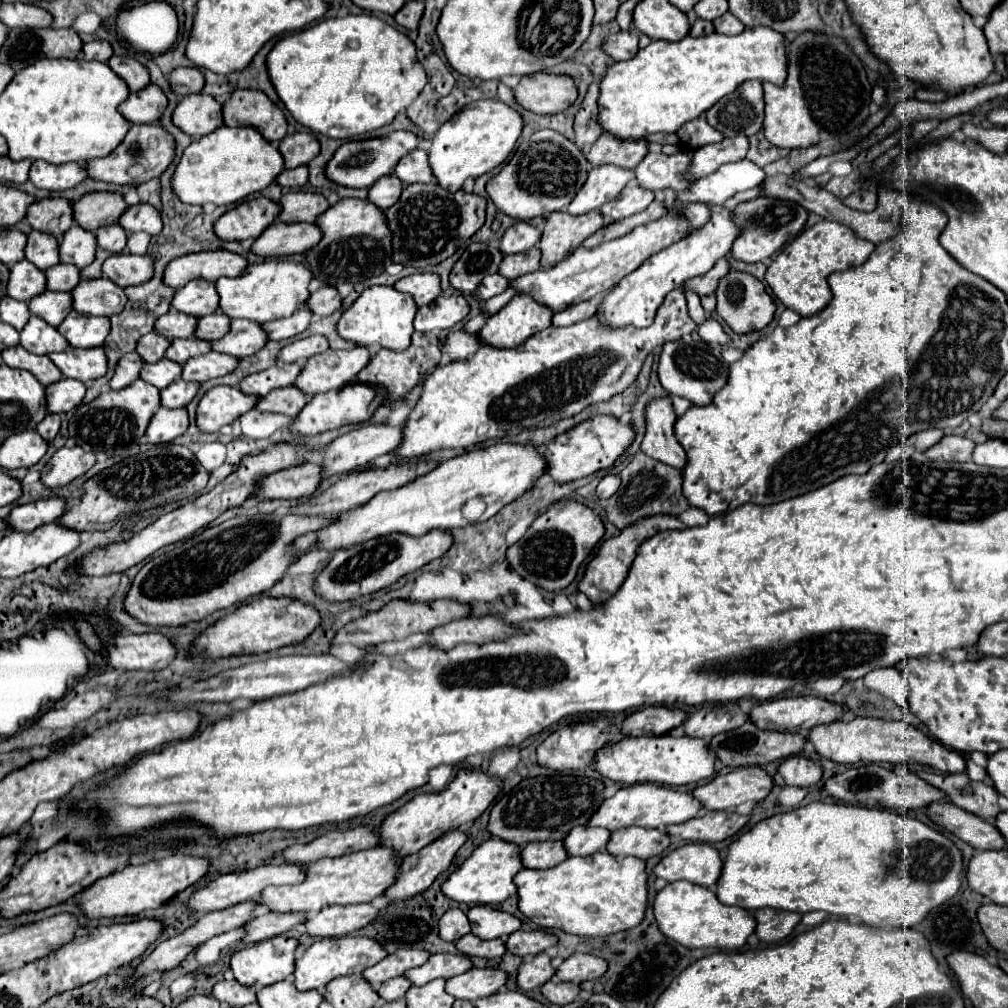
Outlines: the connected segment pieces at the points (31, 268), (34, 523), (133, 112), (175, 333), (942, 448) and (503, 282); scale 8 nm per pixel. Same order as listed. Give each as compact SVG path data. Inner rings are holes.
M21 260L11 268L7 294L11 298L29 302L37 294L43 294L47 290L47 278L45 272L35 268L35 264L29 264L29 260Z
M45 498L31 504L15 506L9 514L7 522L11 530L19 532L31 532L43 524L57 522L63 512L67 512L67 500L65 498Z
M149 84L143 90L131 94L121 106L119 112L131 122L131 124L151 124L157 122L165 108L167 108L167 96L157 84Z
M169 310L165 316L161 316L155 322L155 328L169 340L173 338L191 338L195 334L195 324L197 324L197 316L187 316L185 312L175 312Z
M943 436L935 446L931 446L925 456L929 460L941 460L941 462L969 462L971 454L975 450L975 442L965 436Z
M497 272L497 274L489 274L489 276L485 276L483 282L479 284L477 296L489 300L489 298L501 294L501 292L507 288L507 284L509 284L509 280L507 280L505 276L499 276L499 272Z

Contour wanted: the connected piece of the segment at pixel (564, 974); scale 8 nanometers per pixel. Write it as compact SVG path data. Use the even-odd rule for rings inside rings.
M573 954L557 968L557 976L567 982L595 980L603 976L603 972L607 972L607 962L593 954Z

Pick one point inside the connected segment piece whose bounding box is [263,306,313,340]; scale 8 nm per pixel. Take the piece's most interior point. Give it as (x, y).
(293, 326)

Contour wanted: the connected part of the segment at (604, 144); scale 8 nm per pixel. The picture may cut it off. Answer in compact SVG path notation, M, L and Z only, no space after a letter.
M603 132L599 140L591 146L587 160L593 166L615 164L621 168L635 168L647 154L649 142L643 140L615 140L615 136L607 136Z

